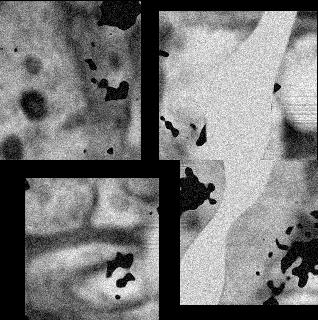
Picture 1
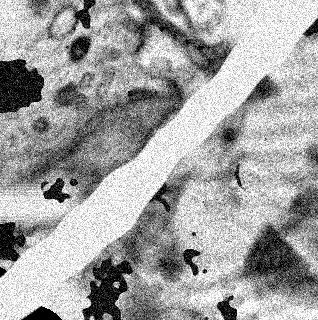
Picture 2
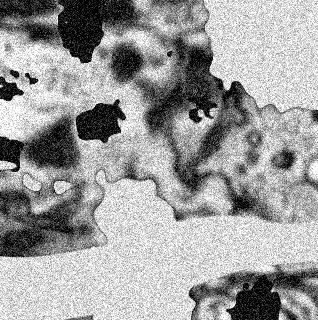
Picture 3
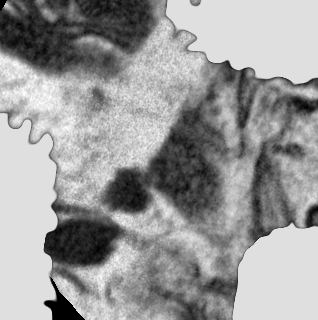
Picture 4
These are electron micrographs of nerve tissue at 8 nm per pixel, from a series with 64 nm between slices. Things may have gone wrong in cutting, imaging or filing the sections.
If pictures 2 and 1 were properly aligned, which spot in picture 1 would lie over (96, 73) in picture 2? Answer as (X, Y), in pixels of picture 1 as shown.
(46, 141)

